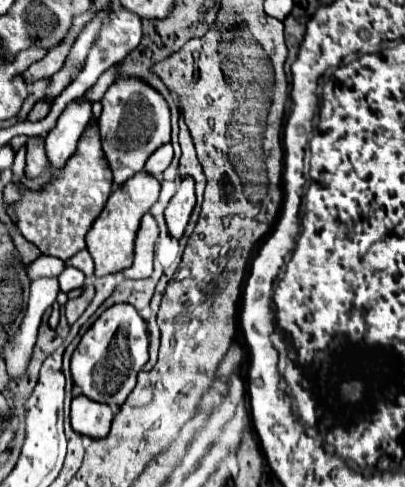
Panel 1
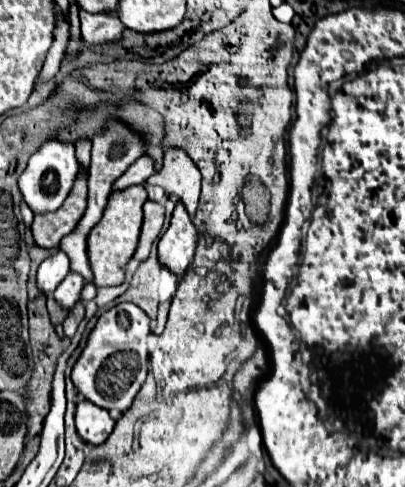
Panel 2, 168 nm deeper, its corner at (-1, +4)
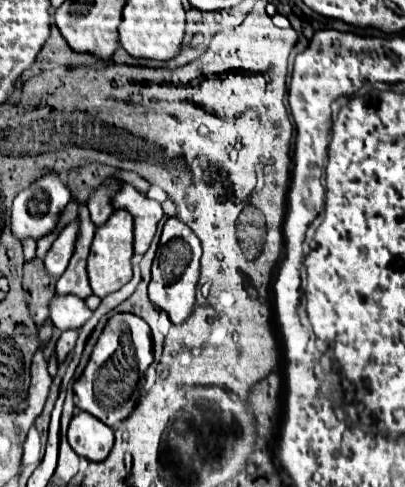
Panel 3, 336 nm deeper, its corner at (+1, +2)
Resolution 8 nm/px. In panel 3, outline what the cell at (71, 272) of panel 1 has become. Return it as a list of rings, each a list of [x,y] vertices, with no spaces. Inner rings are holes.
[[[53,296],[49,302],[49,314],[53,324],[59,330],[69,330],[69,328],[81,328],[89,318],[91,310],[87,308],[85,300],[79,296]]]

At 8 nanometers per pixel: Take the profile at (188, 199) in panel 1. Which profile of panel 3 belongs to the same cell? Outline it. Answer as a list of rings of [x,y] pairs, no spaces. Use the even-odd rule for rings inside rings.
[[[169,218],[163,226],[159,254],[155,256],[155,262],[153,262],[153,278],[149,284],[149,298],[157,308],[165,310],[169,314],[171,322],[175,322],[175,324],[183,322],[191,314],[191,308],[195,302],[195,286],[197,286],[197,278],[199,278],[199,258],[201,258],[201,244],[199,244],[199,238],[195,236],[195,232],[179,218]],[[173,240],[179,240],[183,246],[181,258],[161,260],[167,244]]]

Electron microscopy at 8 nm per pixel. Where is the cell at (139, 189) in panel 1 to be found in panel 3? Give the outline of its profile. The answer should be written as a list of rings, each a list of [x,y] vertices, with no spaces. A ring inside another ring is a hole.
[[[115,210],[109,220],[95,230],[91,252],[87,258],[87,274],[93,294],[99,298],[119,290],[131,280],[131,256],[133,256],[133,218],[125,210]]]

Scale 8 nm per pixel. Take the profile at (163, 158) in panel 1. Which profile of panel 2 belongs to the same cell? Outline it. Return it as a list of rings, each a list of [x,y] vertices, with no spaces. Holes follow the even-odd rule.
[[[141,156],[135,164],[131,164],[115,182],[113,182],[113,192],[115,190],[125,190],[129,186],[135,186],[135,184],[143,184],[149,174],[153,174],[155,168],[153,168],[153,160],[149,156]]]

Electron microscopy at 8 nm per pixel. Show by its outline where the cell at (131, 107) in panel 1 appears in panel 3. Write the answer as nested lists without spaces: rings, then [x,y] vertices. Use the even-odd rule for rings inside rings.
[[[87,202],[81,204],[79,216],[81,216],[81,232],[77,236],[71,262],[65,274],[57,280],[57,294],[77,294],[79,298],[85,300],[91,294],[89,280],[87,280],[87,256],[89,256],[89,246],[91,246],[93,232],[95,232],[95,224],[93,220],[89,220]]]

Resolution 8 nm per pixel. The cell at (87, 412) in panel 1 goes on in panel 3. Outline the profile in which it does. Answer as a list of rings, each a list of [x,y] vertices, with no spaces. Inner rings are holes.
[[[77,412],[73,416],[67,438],[79,456],[95,462],[107,458],[113,446],[113,430],[87,412]]]

